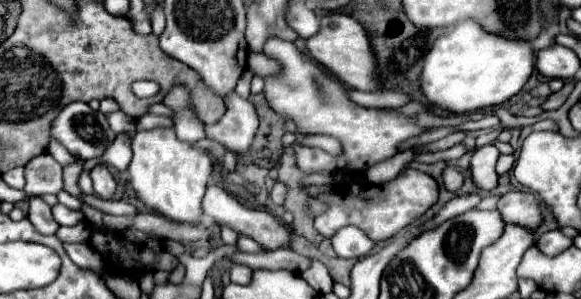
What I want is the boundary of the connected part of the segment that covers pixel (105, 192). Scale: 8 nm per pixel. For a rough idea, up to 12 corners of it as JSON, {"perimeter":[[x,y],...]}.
{"perimeter":[[104,166],[92,168],[94,194],[114,200],[118,182]]}

